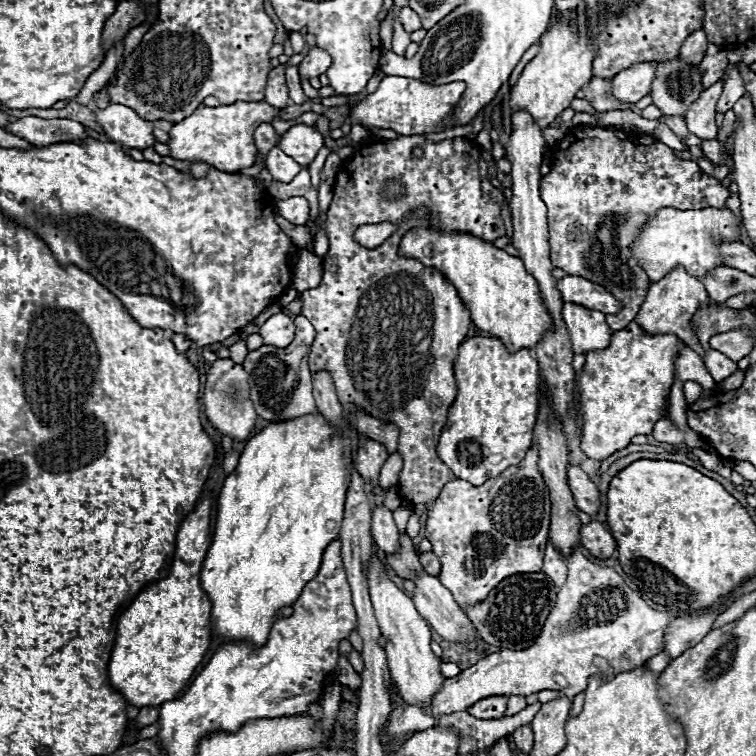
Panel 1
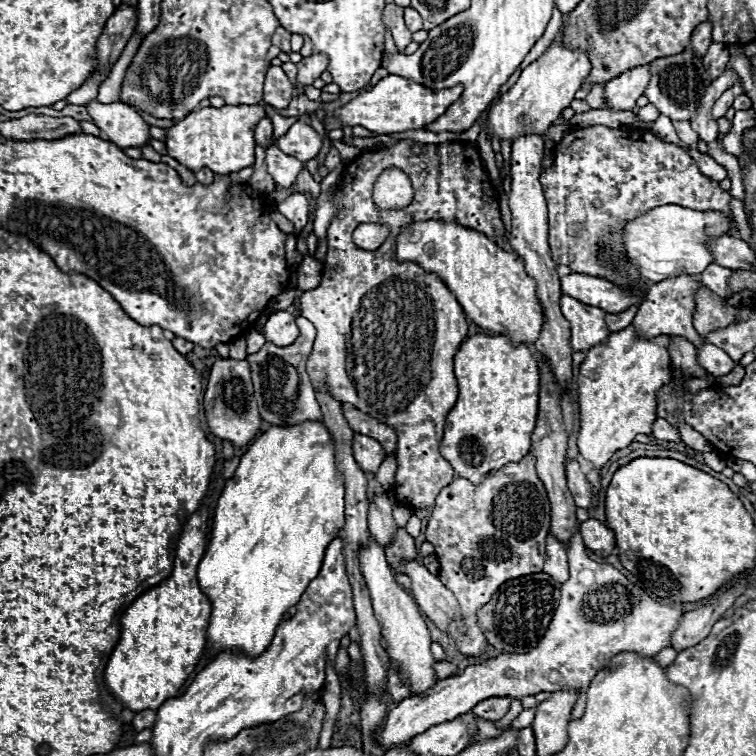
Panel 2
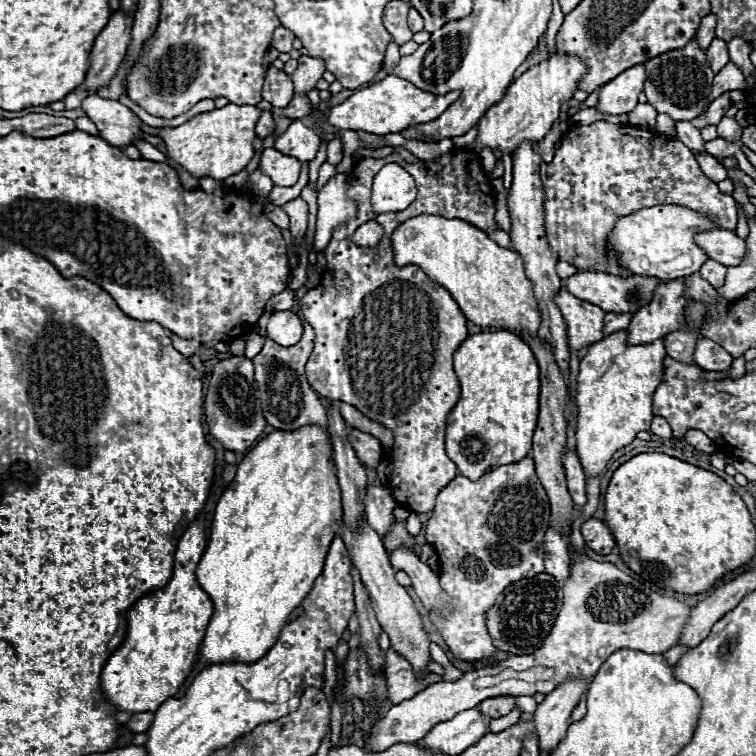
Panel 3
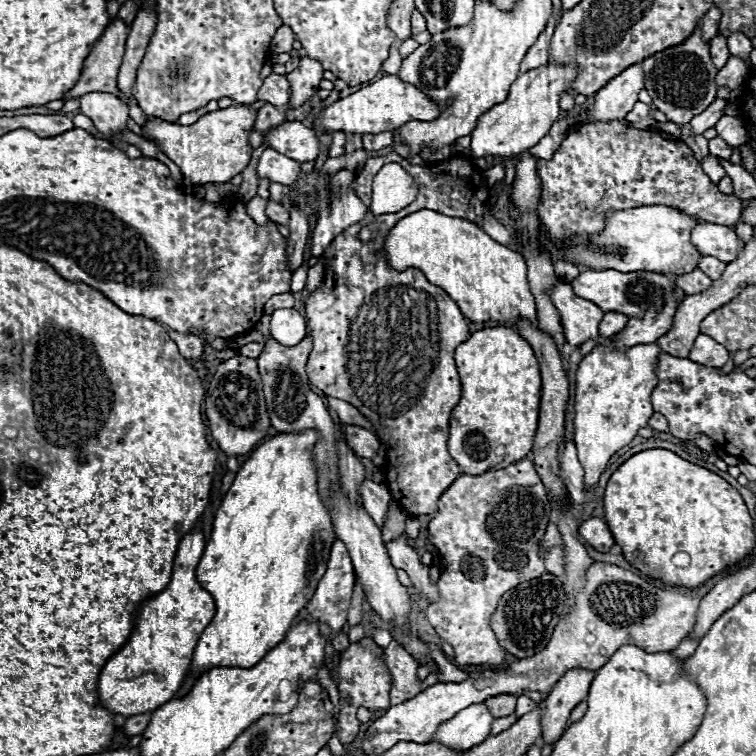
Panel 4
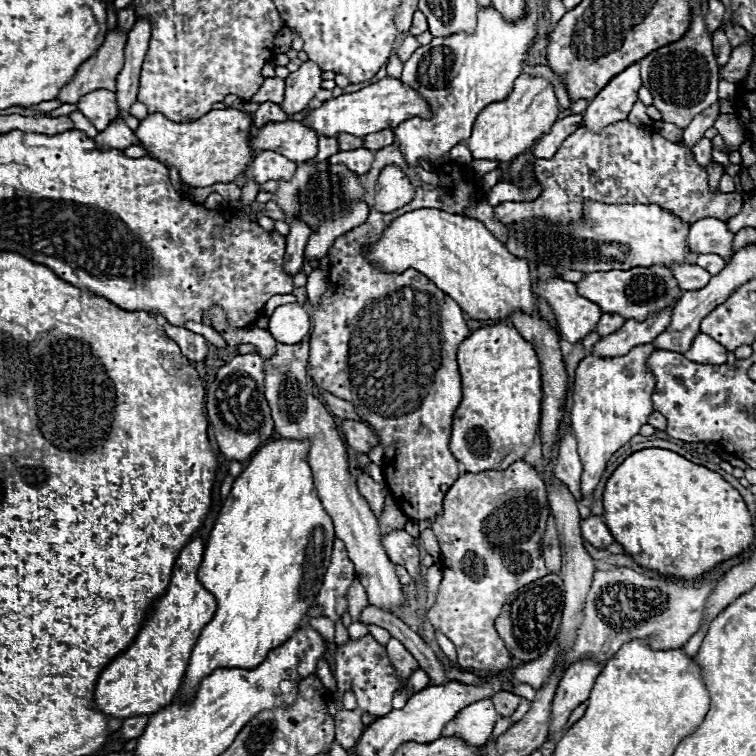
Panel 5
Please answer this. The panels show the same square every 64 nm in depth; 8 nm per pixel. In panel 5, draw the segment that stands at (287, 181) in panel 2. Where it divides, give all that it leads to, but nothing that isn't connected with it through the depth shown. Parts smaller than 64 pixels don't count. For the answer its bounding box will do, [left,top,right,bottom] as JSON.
[246,150,298,184]

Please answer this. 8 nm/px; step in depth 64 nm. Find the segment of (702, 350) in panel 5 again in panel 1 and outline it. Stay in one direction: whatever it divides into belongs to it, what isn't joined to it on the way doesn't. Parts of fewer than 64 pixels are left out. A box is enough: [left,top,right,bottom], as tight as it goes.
[704,348,738,382]

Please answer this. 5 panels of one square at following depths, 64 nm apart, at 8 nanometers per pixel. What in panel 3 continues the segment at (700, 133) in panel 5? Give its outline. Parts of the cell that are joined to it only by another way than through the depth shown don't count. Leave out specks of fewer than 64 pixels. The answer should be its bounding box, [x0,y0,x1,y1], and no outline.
[692,92,732,128]

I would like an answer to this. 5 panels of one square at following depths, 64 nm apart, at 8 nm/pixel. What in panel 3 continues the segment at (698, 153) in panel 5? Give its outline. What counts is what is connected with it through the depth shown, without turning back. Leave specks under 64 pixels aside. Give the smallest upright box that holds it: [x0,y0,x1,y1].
[676,122,704,152]

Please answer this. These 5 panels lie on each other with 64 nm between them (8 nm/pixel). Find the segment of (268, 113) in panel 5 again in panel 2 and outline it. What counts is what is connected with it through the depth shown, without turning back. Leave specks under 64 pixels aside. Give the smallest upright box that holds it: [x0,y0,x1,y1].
[254,118,274,148]

